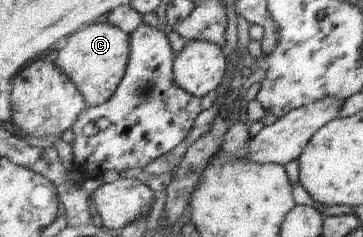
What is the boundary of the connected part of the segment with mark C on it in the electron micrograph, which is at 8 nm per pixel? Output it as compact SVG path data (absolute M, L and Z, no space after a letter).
M108 22L90 24L67 38L66 46L53 54L57 66L79 87L87 107L106 103L119 89L131 59L131 35Z

